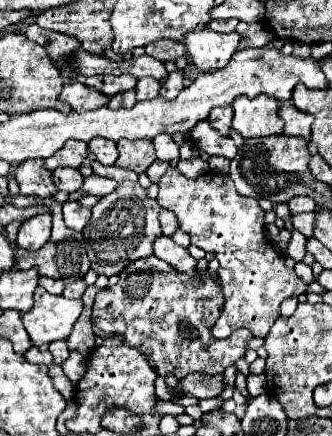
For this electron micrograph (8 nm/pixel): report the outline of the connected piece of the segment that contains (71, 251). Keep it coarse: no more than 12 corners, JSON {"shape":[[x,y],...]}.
{"shape":[[56,213],[52,241],[18,249],[18,269],[66,283],[90,269],[82,233]]}

